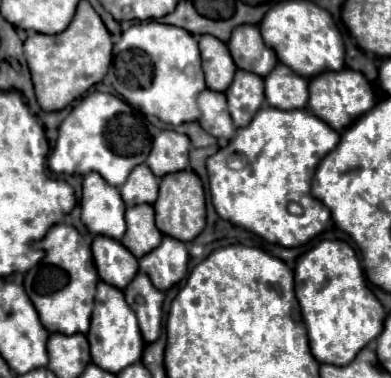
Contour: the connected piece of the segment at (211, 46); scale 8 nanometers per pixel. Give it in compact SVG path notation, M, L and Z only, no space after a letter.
M202 35L198 45L202 55L202 69L206 75L206 87L224 93L236 73L236 65L232 63L228 47L212 35Z

